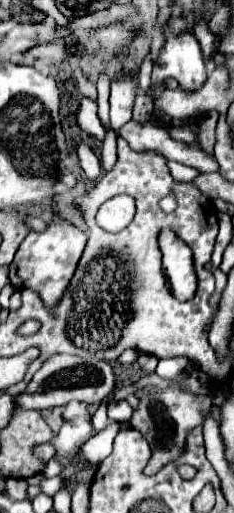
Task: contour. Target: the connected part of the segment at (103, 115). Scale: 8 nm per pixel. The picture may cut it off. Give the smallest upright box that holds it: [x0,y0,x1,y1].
[96,75,110,127]

